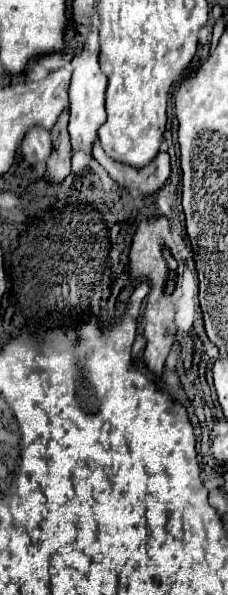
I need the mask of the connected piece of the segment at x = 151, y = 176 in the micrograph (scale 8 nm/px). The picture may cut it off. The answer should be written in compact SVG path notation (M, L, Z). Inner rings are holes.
M98 141L94 145L92 155L110 173L110 177L118 185L122 185L126 189L146 187L146 195L156 193L166 183L166 179L170 177L170 159L168 159L168 153L158 153L154 157L154 161L150 161L150 165L146 165L142 169L130 169L128 165L118 165L116 161L110 161L102 153L102 147L98 145Z

